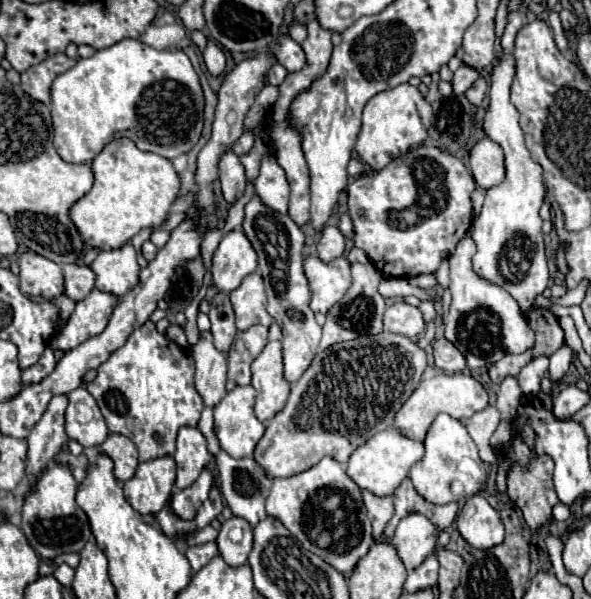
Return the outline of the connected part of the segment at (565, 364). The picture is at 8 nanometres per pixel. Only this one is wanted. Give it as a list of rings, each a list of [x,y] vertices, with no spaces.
[[[564,343],[556,353],[550,355],[550,375],[552,375],[552,381],[558,381],[560,377],[566,375],[568,367],[570,367],[570,361],[572,361],[572,355],[574,355],[574,351],[570,349],[568,343]]]

